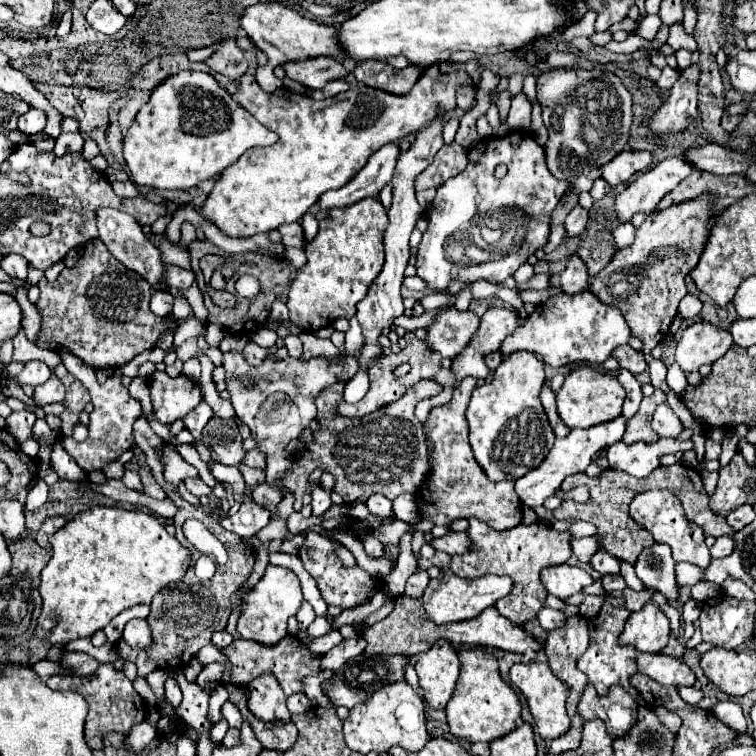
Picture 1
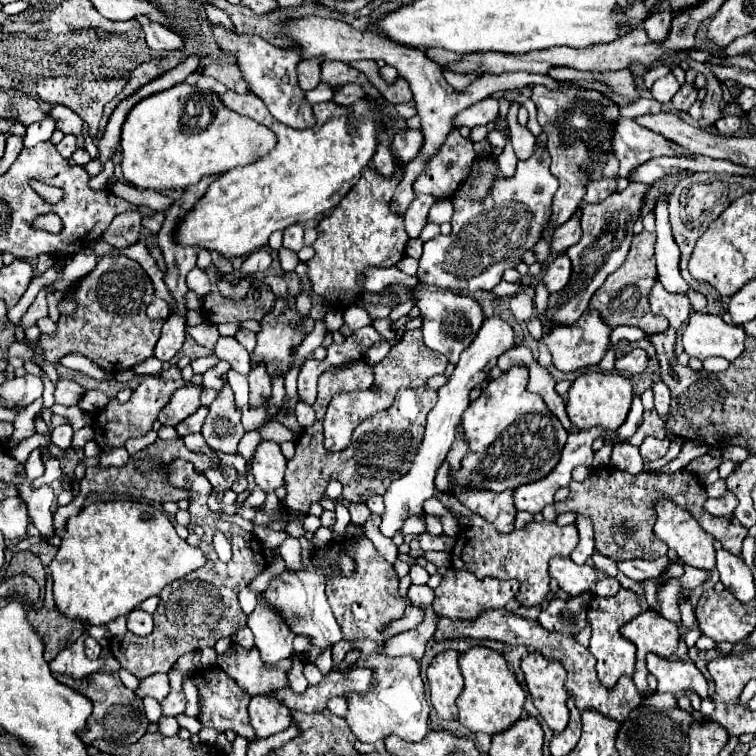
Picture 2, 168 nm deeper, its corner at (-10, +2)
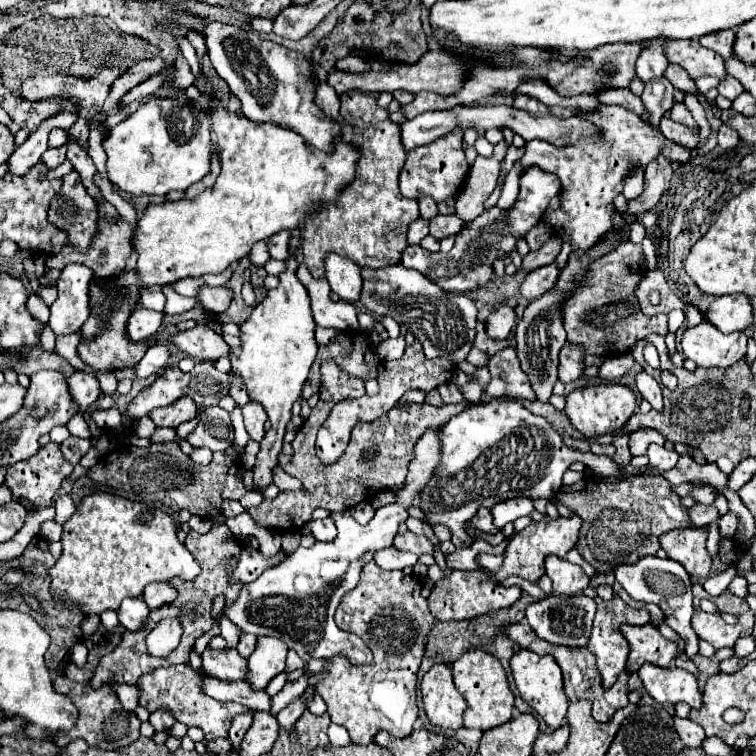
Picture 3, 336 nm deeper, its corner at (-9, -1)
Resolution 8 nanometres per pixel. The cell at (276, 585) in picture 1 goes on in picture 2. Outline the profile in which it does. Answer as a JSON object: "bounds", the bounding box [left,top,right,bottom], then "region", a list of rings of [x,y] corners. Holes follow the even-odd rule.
{"bounds":[248,607,294,663],"region":[[[256,607],[248,617],[248,627],[254,633],[256,649],[264,663],[278,663],[294,653],[292,631],[288,631],[288,625],[280,619],[280,615],[272,615],[268,607]]]}

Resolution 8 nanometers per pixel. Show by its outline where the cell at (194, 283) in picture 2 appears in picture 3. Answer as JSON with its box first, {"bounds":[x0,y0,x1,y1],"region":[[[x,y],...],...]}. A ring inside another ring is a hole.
{"bounds":[199,286,233,314],"region":[[[201,286],[199,288],[199,302],[215,314],[221,314],[227,310],[229,302],[231,302],[233,292],[229,288],[211,288],[211,286]]]}

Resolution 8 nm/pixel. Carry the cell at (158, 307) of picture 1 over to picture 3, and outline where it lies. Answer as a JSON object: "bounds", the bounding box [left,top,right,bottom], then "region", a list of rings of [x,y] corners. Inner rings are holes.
{"bounds":[127,308,163,340],"region":[[[137,308],[129,322],[127,322],[127,334],[131,340],[141,340],[141,338],[151,338],[159,326],[161,326],[163,314],[155,312],[155,310],[145,310],[145,308]]]}

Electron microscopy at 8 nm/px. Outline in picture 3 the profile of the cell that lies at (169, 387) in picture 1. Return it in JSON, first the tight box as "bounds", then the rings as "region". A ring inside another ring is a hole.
{"bounds":[149,396,197,428],"region":[[[183,396],[177,402],[173,402],[171,406],[165,408],[155,408],[149,418],[157,424],[157,426],[169,426],[169,428],[177,428],[179,424],[195,418],[197,414],[197,406],[195,402],[191,402],[191,398]]]}

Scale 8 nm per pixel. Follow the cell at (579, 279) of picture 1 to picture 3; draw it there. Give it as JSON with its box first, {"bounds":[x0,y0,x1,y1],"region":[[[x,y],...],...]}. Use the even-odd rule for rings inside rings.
{"bounds":[521,262,559,300],"region":[[[555,262],[547,264],[547,266],[541,266],[541,268],[527,274],[525,282],[521,284],[521,294],[527,300],[541,298],[545,292],[549,292],[555,286],[557,276],[559,276],[559,268],[557,268]]]}

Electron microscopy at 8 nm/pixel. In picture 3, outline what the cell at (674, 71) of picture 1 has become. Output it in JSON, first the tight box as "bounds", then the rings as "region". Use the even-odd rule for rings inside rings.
{"bounds":[641,78,673,124],"region":[[[653,78],[645,84],[645,92],[641,94],[641,100],[645,108],[651,112],[649,122],[657,124],[661,116],[673,106],[673,86],[667,78]]]}

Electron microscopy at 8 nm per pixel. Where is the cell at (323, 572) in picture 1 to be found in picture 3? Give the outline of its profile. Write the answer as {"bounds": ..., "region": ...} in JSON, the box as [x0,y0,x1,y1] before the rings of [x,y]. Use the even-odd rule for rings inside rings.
{"bounds":[317,560,435,746],"region":[[[373,560],[367,562],[367,566],[363,566],[361,570],[359,584],[341,598],[335,612],[335,622],[341,630],[357,634],[373,650],[375,658],[367,666],[353,666],[351,662],[347,662],[347,658],[335,656],[331,658],[331,664],[325,666],[325,670],[329,670],[329,678],[317,684],[317,694],[325,700],[331,722],[345,726],[351,740],[361,746],[371,744],[375,734],[381,730],[387,730],[395,738],[407,738],[413,732],[413,724],[419,714],[417,670],[425,652],[423,642],[427,640],[427,634],[435,622],[433,614],[429,612],[427,600],[421,596],[421,578],[405,576],[401,570],[383,570]]]}

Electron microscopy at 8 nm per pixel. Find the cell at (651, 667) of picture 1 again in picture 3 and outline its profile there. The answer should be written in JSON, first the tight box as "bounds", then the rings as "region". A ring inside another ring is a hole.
{"bounds":[639,662,703,708],"region":[[[645,662],[639,668],[639,678],[643,680],[647,694],[659,704],[687,702],[691,708],[699,708],[703,704],[695,674],[683,668],[659,668]]]}

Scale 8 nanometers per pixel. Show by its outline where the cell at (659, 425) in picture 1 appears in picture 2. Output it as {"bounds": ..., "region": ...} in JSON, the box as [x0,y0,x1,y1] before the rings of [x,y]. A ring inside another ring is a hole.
{"bounds":[650,381,670,421],"region":[[[662,381],[652,383],[650,389],[652,389],[652,393],[654,393],[654,409],[656,409],[656,413],[666,421],[668,411],[670,411],[670,391],[668,391],[668,387],[666,387]]]}

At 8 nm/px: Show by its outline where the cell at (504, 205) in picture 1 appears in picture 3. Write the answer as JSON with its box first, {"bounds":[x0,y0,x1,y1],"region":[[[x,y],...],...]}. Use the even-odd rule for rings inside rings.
{"bounds":[401,166,561,292],"region":[[[529,166],[521,176],[521,190],[515,200],[515,204],[509,210],[501,210],[499,206],[493,206],[485,210],[475,220],[467,222],[461,232],[457,234],[455,246],[451,252],[429,252],[421,248],[419,244],[407,246],[401,256],[401,264],[407,268],[419,270],[425,278],[435,282],[439,288],[447,292],[467,292],[483,288],[493,278],[493,264],[495,260],[505,260],[509,254],[517,248],[517,242],[527,236],[527,232],[539,224],[543,218],[549,200],[559,194],[561,182],[555,178],[555,174],[539,170],[539,166]]]}

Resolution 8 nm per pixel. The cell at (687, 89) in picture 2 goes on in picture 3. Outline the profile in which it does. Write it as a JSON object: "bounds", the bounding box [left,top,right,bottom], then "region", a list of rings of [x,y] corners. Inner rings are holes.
{"bounds":[671,102,695,126],"region":[[[675,102],[671,108],[671,120],[685,124],[685,126],[695,126],[695,120],[691,116],[691,112],[687,110],[687,106],[683,102]]]}

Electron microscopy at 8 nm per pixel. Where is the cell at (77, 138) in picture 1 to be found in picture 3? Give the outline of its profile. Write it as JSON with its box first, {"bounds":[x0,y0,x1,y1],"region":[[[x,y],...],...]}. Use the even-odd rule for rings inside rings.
{"bounds":[41,146,67,168],"region":[[[59,146],[59,148],[47,148],[47,152],[41,156],[41,160],[43,160],[49,168],[57,168],[57,166],[65,160],[65,152],[67,152],[65,146]]]}

